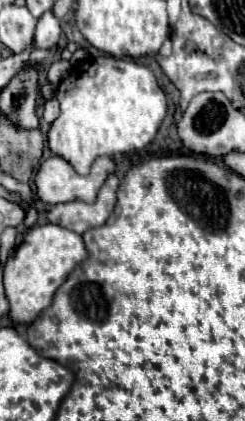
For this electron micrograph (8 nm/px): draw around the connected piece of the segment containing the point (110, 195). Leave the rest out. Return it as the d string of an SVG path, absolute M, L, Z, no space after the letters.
M109 175L95 203L91 205L83 201L59 203L49 211L49 221L81 235L91 227L101 227L113 213L113 207L117 203L117 189L119 189L119 177Z

